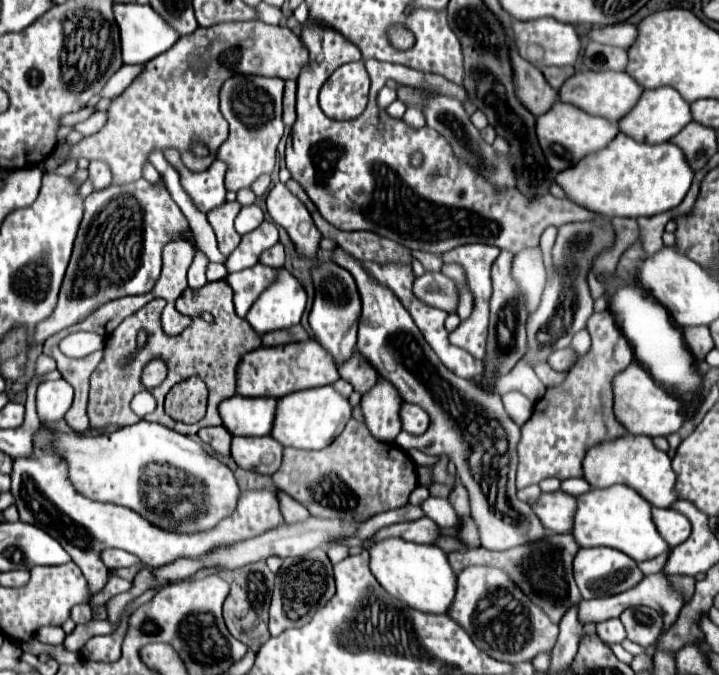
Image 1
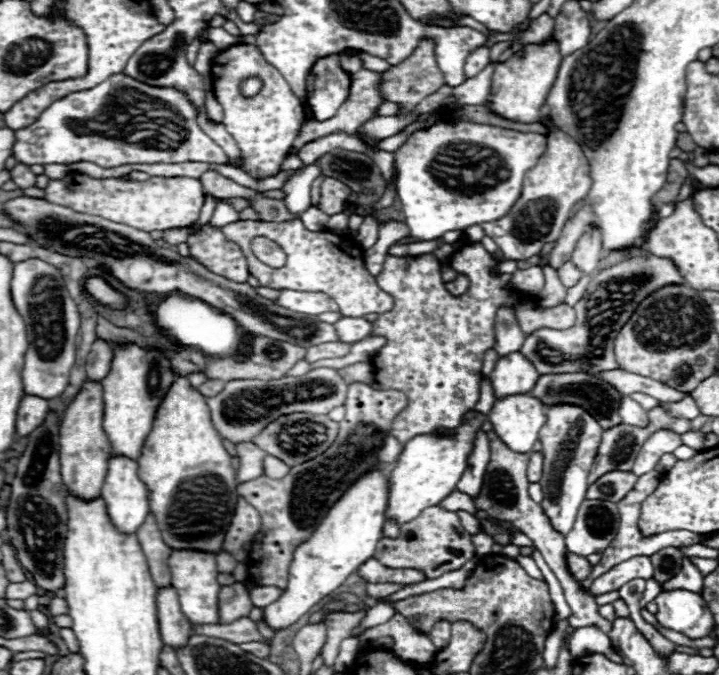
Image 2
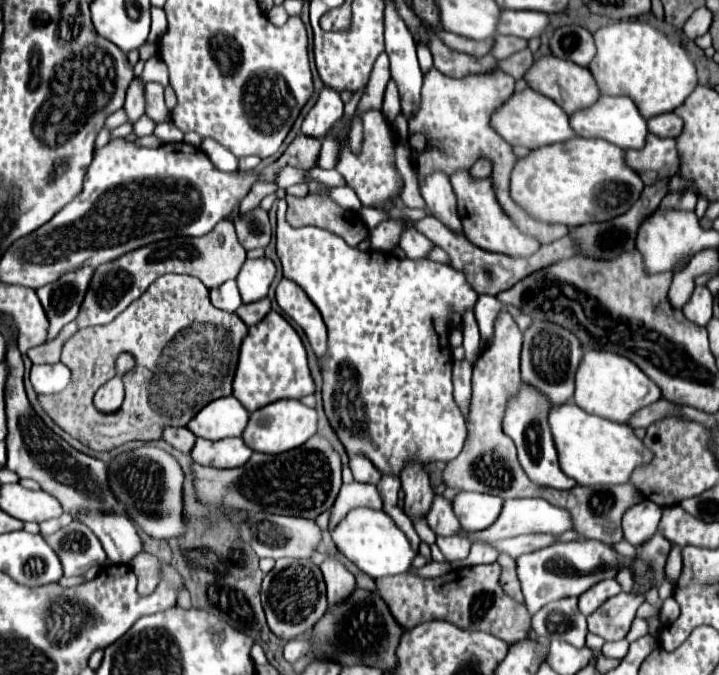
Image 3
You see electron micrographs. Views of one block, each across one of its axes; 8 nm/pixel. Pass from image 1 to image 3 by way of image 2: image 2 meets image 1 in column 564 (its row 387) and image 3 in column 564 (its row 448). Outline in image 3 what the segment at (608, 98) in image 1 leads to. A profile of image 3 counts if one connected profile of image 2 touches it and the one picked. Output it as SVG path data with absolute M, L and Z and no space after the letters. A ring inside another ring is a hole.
M552 54L538 58L530 66L530 70L524 74L524 80L528 82L528 86L532 90L536 90L540 94L546 94L558 106L562 106L566 114L574 114L576 110L592 106L600 96L600 90L598 90L598 86L596 86L588 68L582 68L578 64L570 64L570 60L562 60L562 58L556 58Z

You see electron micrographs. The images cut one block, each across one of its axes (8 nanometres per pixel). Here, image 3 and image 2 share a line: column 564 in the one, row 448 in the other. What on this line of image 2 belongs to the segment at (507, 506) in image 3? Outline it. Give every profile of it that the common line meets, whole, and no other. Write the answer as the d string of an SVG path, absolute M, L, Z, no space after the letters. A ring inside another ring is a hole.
M514 394L512 398L496 400L490 414L488 414L488 420L492 422L494 432L498 434L498 438L510 450L514 450L514 452L530 452L532 446L538 440L540 428L546 422L546 412L544 412L544 404L538 398L534 398L530 394Z

